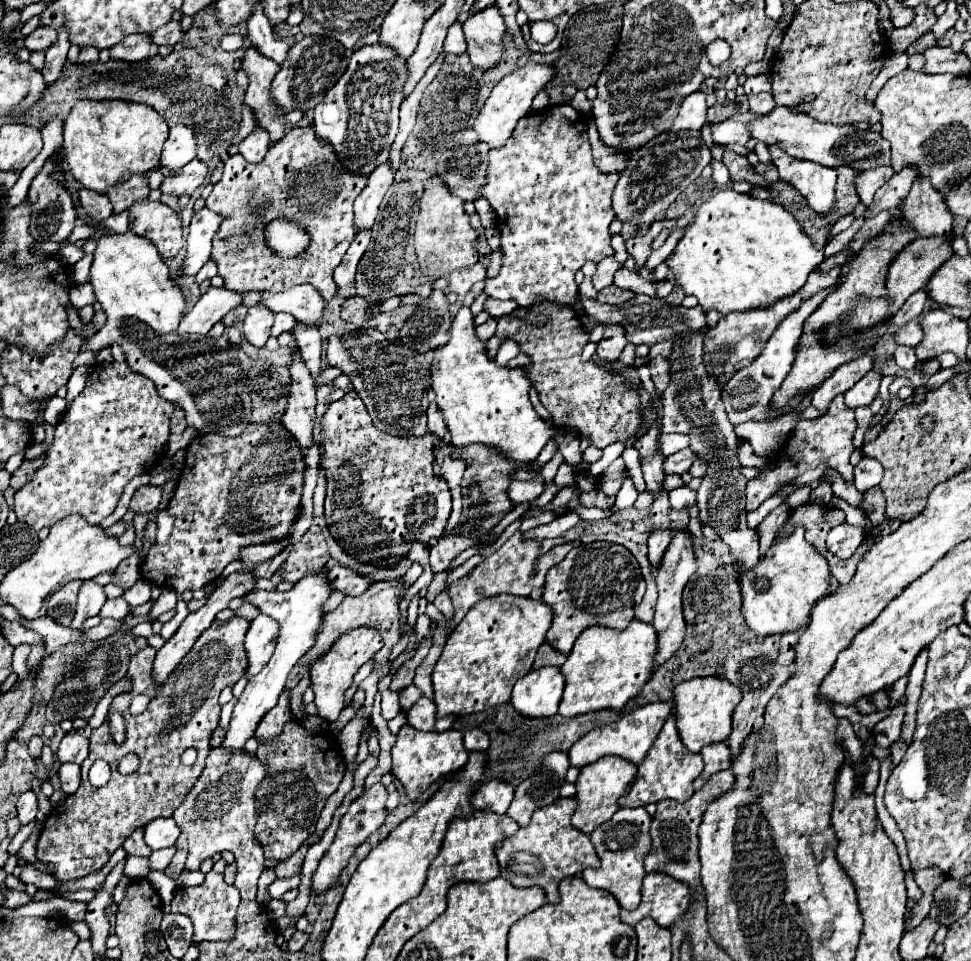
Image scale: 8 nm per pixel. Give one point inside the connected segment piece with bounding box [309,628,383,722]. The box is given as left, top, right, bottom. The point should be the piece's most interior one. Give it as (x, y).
(331, 675)

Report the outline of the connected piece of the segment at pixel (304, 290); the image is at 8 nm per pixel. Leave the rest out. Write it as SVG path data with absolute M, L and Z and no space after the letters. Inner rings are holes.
M299 284L283 292L265 292L259 304L267 306L275 314L289 312L303 324L319 324L331 316L321 294L309 284Z

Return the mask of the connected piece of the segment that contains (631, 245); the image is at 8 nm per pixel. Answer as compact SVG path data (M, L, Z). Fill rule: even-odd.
M666 219L664 221L655 221L651 224L651 228L649 228L649 232L647 234L643 234L643 238L639 238L639 236L635 236L635 238L631 238L631 240L627 240L625 244L627 244L627 252L635 258L635 270L641 270L643 266L645 266L645 262L647 262L647 258L651 256L651 252L653 252L653 248L651 248L651 244L653 244L653 240L659 236L659 232L661 232L661 228L673 228L675 227L675 220Z

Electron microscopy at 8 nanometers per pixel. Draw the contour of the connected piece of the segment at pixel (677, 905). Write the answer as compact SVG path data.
M645 874L643 878L643 886L641 886L641 904L637 910L621 910L621 920L629 926L635 926L641 918L645 916L651 916L659 926L671 926L681 914L687 912L689 908L689 902L691 902L691 896L689 896L689 886L667 876L667 874Z

